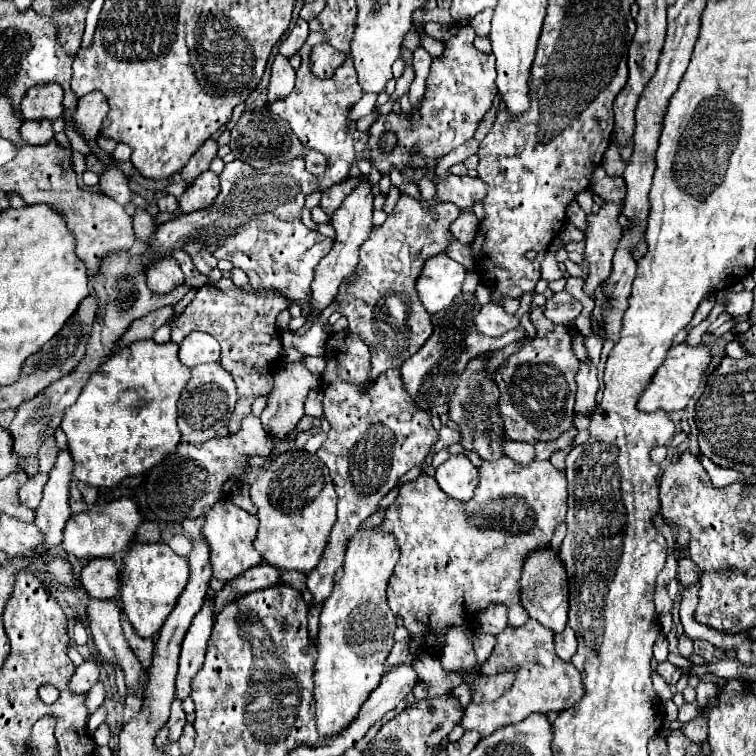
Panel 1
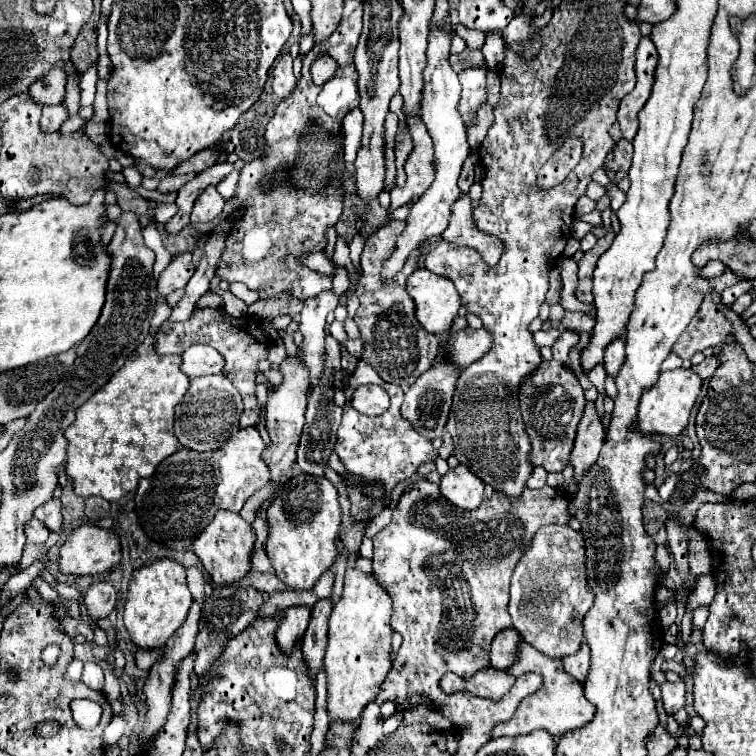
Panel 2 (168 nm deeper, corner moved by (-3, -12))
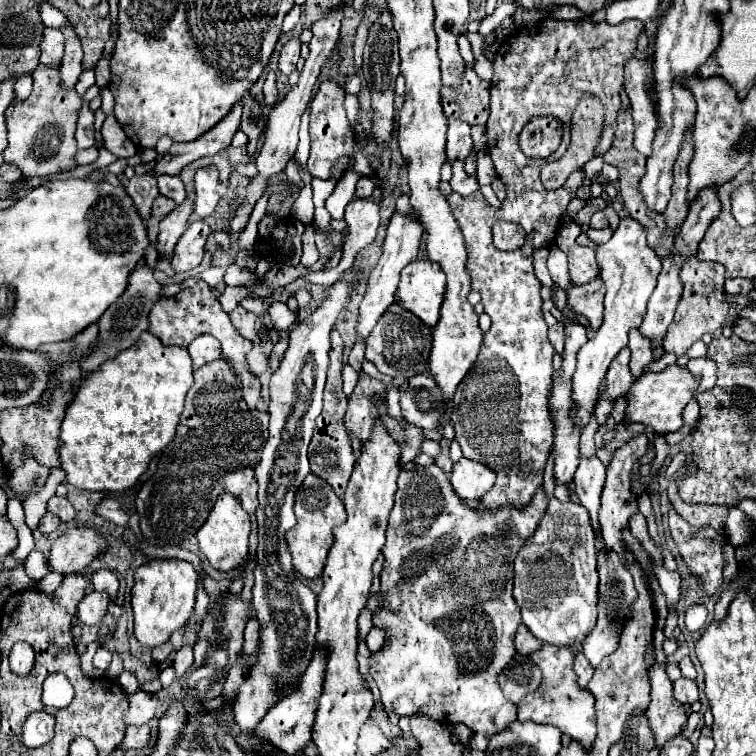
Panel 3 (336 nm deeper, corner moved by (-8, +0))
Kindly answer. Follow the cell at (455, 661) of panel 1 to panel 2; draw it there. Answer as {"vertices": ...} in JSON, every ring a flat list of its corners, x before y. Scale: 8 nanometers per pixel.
{"vertices":[[493,666,481,668,467,680,467,684,471,686,471,694,483,696,483,698,493,698,493,700,507,694,509,688,513,686,513,682,515,682,515,676,495,670]]}

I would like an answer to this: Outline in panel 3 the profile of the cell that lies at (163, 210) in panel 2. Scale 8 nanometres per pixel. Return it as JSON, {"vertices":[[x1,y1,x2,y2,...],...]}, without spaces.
{"vertices":[[160,176,158,178,158,188,160,188,160,194,162,196,168,196,172,200,176,200,178,204,184,202,186,198,186,190,184,190,184,182,180,180,180,176]]}

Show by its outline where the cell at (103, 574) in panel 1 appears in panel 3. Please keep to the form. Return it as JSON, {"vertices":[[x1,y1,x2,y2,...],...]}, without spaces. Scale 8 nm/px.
{"vertices":[[88,592,78,604,76,618,86,626,94,626,106,616,108,602,110,600,108,600,106,592]]}

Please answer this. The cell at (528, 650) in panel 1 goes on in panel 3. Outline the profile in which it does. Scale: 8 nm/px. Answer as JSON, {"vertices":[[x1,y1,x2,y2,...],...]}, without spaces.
{"vertices":[[548,646,540,648,540,652,534,652,532,662,544,672,544,684,536,692,530,692,524,696,524,700,518,704,518,720,526,722,538,722,538,724,550,724,556,726,562,734,576,740,582,748,590,750,592,742,596,738,596,712,594,712,594,696,588,690,578,688,576,674,572,670,574,662,574,648,560,648,560,646]]}

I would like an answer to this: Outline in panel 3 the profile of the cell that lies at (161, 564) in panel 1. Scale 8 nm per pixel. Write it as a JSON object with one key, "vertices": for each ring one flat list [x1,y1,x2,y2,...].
{"vertices":[[150,560,134,572,132,610,134,610,134,636,146,648,156,648,168,642,174,630,188,624,194,612,198,574,190,562,184,560]]}

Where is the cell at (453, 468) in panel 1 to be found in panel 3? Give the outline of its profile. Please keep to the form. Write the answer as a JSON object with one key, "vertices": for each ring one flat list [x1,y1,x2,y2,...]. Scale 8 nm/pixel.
{"vertices":[[468,458,458,460,450,476,454,492,460,498,470,498,470,500,476,500,482,494,486,494,494,486,494,480,496,474,488,466,480,462,472,462]]}

